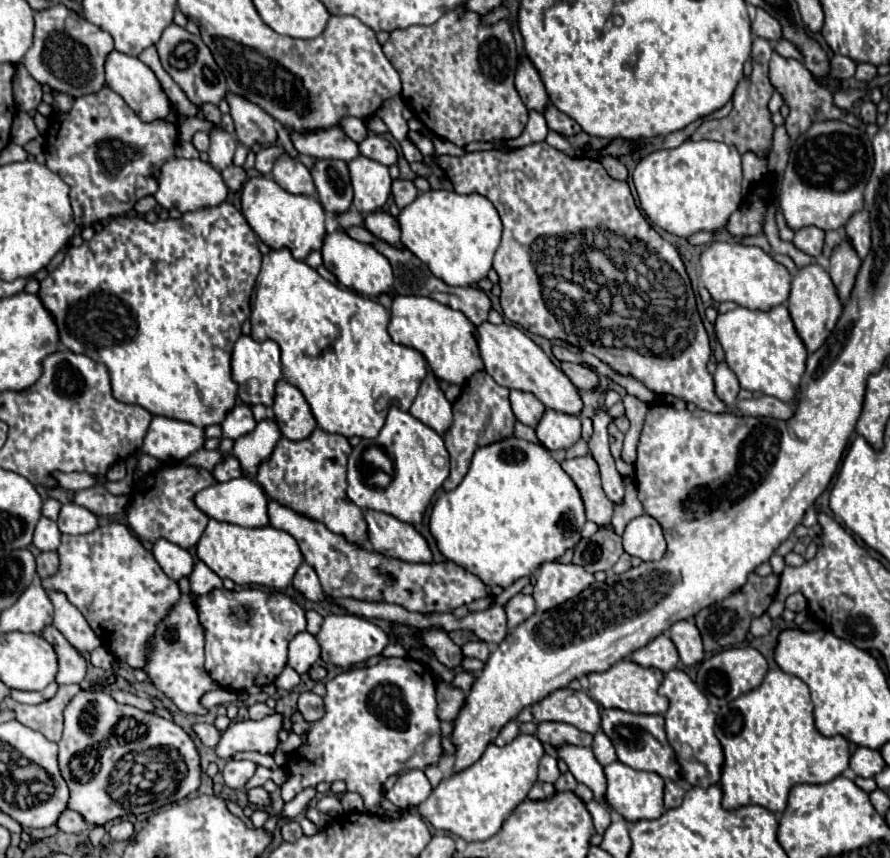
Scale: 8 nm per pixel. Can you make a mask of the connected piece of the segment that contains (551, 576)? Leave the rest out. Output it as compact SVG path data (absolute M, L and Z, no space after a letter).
M544 563L534 585L534 601L538 611L548 611L580 595L594 583L594 575L574 563Z

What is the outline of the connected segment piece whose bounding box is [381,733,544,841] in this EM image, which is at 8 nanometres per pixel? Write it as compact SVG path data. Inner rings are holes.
M520 733L512 743L504 747L496 747L494 743L490 743L474 765L442 779L434 787L430 797L420 805L398 809L384 797L381 808L391 812L414 809L416 813L426 817L436 829L450 831L462 837L464 841L486 841L500 831L500 827L516 809L516 805L526 799L530 787L538 779L538 763L542 755L544 747L540 739L536 735Z

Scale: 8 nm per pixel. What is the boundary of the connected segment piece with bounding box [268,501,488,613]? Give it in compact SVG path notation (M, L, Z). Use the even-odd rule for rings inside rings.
M270 501L268 513L270 513L272 527L286 531L298 541L304 561L310 567L314 567L322 583L322 591L328 597L386 601L386 603L400 605L408 611L420 611L420 613L428 613L428 611L450 613L454 607L472 603L474 599L482 599L488 595L486 585L476 575L468 573L466 569L458 567L452 561L432 563L432 565L424 565L424 563L412 565L398 559L388 559L376 551L366 551L348 543L342 535L328 531L328 527L324 527L322 523L316 523L300 513L294 513L292 509L278 505L276 501ZM350 575L354 577L354 581L346 581Z

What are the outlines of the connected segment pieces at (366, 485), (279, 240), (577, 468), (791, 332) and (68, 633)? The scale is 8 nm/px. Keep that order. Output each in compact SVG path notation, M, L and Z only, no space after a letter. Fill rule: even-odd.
M390 407L376 441L360 441L348 457L348 493L360 495L350 497L360 509L388 513L404 523L416 525L422 521L434 493L448 477L448 466L449 454L442 437L410 413Z
M252 177L242 187L242 213L250 227L256 231L256 235L270 247L270 249L282 249L288 247L294 255L294 259L306 259L312 251L318 251L322 247L322 241L326 237L324 229L324 209L320 201L312 195L292 195L284 191L274 179L268 177Z
M592 455L566 459L560 465L572 477L572 481L578 487L578 491L582 495L582 501L586 505L588 521L596 523L598 527L608 527L610 519L612 519L614 505L602 491L600 471L598 471L596 461L592 459Z
M786 305L772 311L752 311L736 307L716 319L716 337L726 353L726 363L736 373L740 385L748 391L772 395L784 403L794 403L800 379L806 371L806 345L796 333Z
M48 591L48 597L54 603L54 621L52 625L80 651L88 653L100 647L100 639L96 639L94 631L88 627L82 613L68 601L62 591Z

